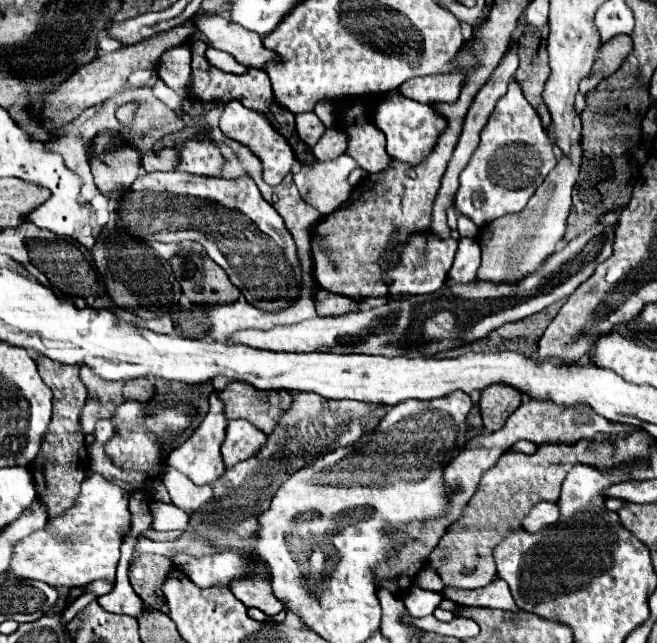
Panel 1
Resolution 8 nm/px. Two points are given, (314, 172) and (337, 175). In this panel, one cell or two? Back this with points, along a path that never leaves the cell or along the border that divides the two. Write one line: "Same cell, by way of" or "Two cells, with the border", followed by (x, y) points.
Same cell, by way of (323, 181)

